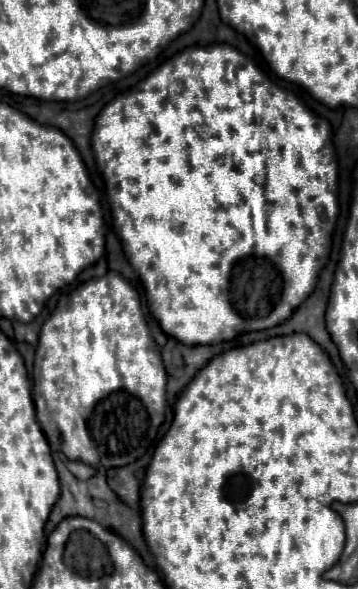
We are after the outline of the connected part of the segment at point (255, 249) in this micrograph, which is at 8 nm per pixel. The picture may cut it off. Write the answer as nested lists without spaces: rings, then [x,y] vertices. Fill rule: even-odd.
[[[209,45],[189,47],[176,53],[99,113],[91,143],[97,167],[105,179],[113,227],[131,267],[137,271],[145,287],[149,311],[167,335],[185,345],[209,345],[229,341],[243,331],[269,329],[289,319],[315,289],[317,273],[329,260],[331,231],[337,219],[337,163],[333,161],[335,149],[329,141],[329,123],[305,107],[293,93],[267,85],[265,75],[239,51],[229,45]],[[245,323],[250,323],[251,329],[245,329]]]

